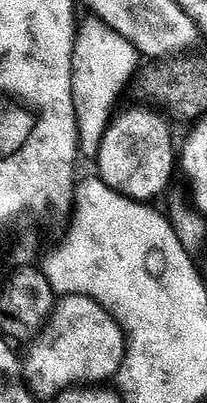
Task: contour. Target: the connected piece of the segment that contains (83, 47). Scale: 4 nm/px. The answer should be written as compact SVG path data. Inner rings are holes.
M95 16L79 23L76 32L76 47L72 57L72 95L76 105L76 123L80 133L80 154L96 158L114 114L112 109L128 81L136 74L138 53L134 45L123 39Z

